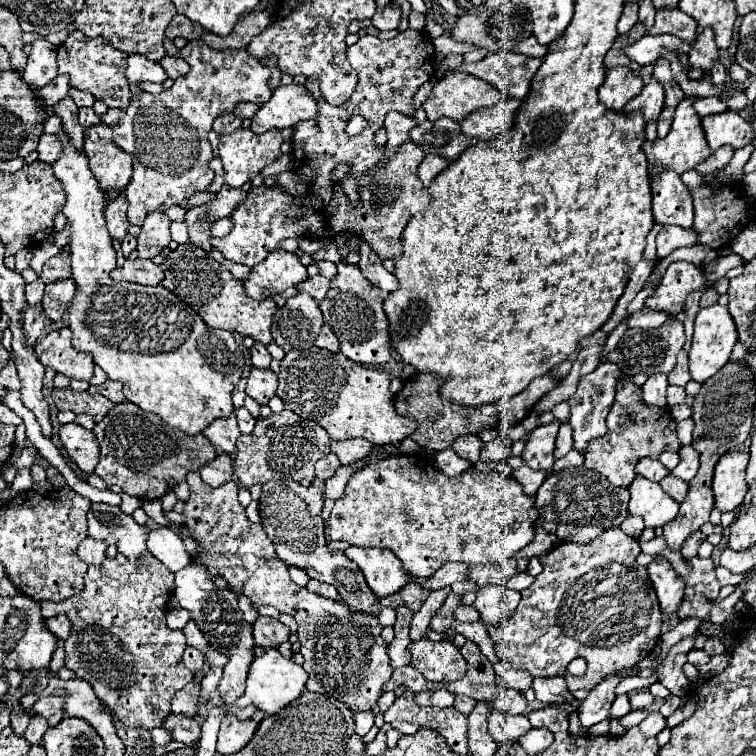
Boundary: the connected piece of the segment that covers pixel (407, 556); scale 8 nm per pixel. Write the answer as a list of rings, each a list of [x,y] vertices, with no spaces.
[[[389,456],[387,460],[373,462],[353,474],[349,486],[345,486],[343,498],[339,498],[329,516],[329,538],[345,540],[353,546],[389,548],[401,562],[409,576],[417,580],[429,578],[445,562],[463,564],[499,564],[513,558],[535,538],[539,520],[535,498],[527,496],[521,484],[513,476],[501,476],[497,472],[465,470],[459,476],[443,476],[431,460],[423,456]]]

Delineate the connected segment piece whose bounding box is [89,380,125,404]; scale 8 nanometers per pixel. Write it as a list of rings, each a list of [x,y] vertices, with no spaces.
[[[107,380],[105,384],[101,384],[101,386],[91,386],[89,388],[89,392],[97,392],[97,394],[103,394],[105,398],[109,398],[111,402],[115,402],[115,404],[121,404],[123,400],[125,400],[125,396],[123,396],[123,390],[121,390],[123,386],[121,386],[121,382],[113,382],[113,380]]]

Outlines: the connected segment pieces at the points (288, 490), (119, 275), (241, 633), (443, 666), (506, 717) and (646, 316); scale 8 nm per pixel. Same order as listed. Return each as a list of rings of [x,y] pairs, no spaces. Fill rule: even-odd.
[[[315,478],[309,486],[303,486],[293,480],[270,480],[262,485],[259,498],[259,516],[261,524],[265,528],[265,534],[275,544],[277,556],[287,566],[297,566],[307,572],[309,578],[315,578],[319,582],[333,584],[339,592],[339,598],[351,608],[367,612],[369,606],[377,600],[371,588],[367,586],[359,566],[349,560],[343,550],[329,550],[325,540],[325,526],[321,518],[325,498],[321,498],[321,480]],[[287,506],[287,508],[285,508]]]
[[[125,260],[125,264],[121,268],[115,268],[111,272],[111,278],[115,282],[127,280],[127,282],[135,282],[135,284],[143,284],[143,286],[157,286],[161,284],[161,280],[165,278],[163,270],[153,264],[151,260]]]
[[[195,562],[187,564],[183,570],[175,572],[175,590],[173,598],[179,602],[181,608],[191,612],[191,620],[199,626],[199,630],[205,634],[209,646],[217,652],[223,652],[229,656],[229,662],[223,666],[223,678],[219,684],[221,698],[227,702],[229,712],[235,714],[241,720],[247,720],[253,716],[257,706],[245,706],[235,708],[233,702],[245,692],[245,678],[249,672],[249,666],[255,658],[255,640],[253,640],[253,626],[243,620],[243,614],[237,606],[237,596],[229,596],[229,590],[219,590],[213,582],[209,582],[209,574],[205,566],[199,566]]]
[[[425,638],[419,642],[411,642],[409,652],[411,666],[431,682],[447,684],[463,678],[467,672],[465,658],[451,642],[433,642]]]
[[[491,708],[487,730],[497,744],[507,740],[519,740],[529,730],[529,720],[523,714],[505,714]]]
[[[643,308],[639,312],[633,312],[629,318],[627,318],[627,326],[631,328],[657,328],[661,326],[663,322],[667,322],[671,316],[669,314],[663,314],[663,312],[655,312],[655,310],[649,310],[649,308]]]

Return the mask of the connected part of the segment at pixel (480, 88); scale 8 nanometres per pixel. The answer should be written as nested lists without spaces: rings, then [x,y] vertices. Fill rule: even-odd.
[[[453,72],[433,86],[423,108],[427,118],[433,122],[443,116],[461,122],[471,112],[491,108],[505,98],[507,96],[501,94],[501,90],[497,90],[493,84],[487,84],[475,76]]]

